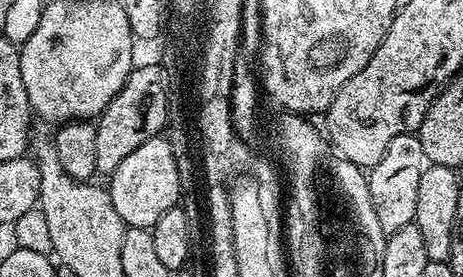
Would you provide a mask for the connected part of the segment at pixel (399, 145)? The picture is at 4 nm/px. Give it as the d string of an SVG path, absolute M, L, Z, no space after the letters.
M418 134L402 135L393 137L389 149L385 149L385 157L377 161L369 169L367 180L369 181L369 197L373 197L373 209L377 212L377 221L386 235L392 235L397 229L402 229L415 221L417 213L417 184L421 182L421 173L429 166L425 157L425 149L421 149L421 141Z

